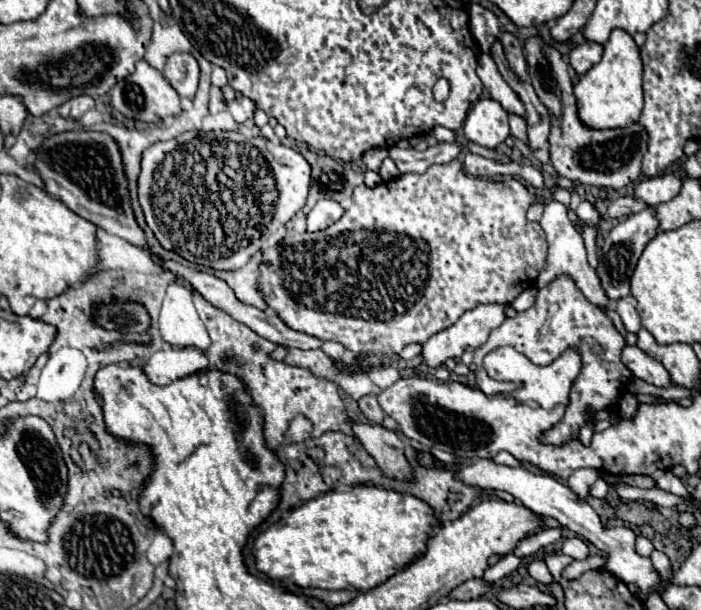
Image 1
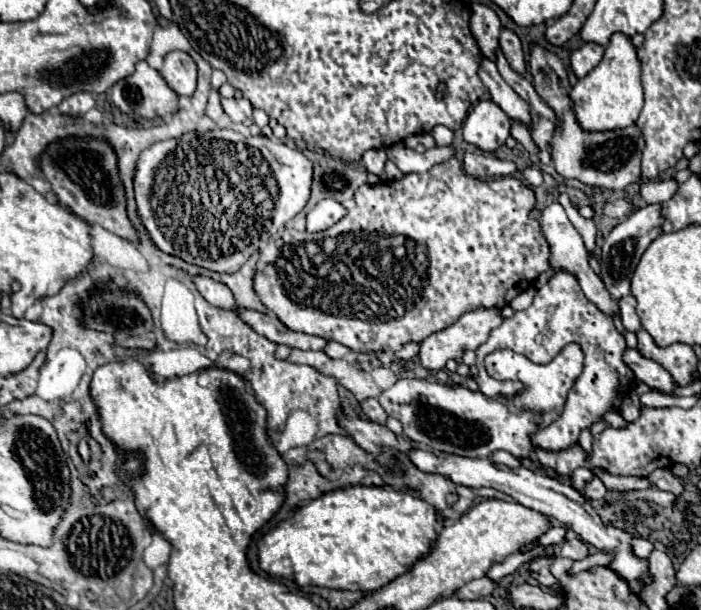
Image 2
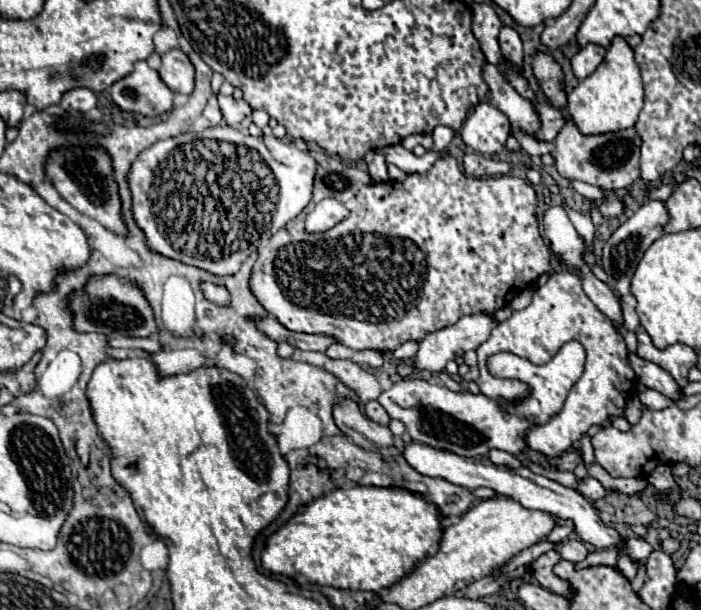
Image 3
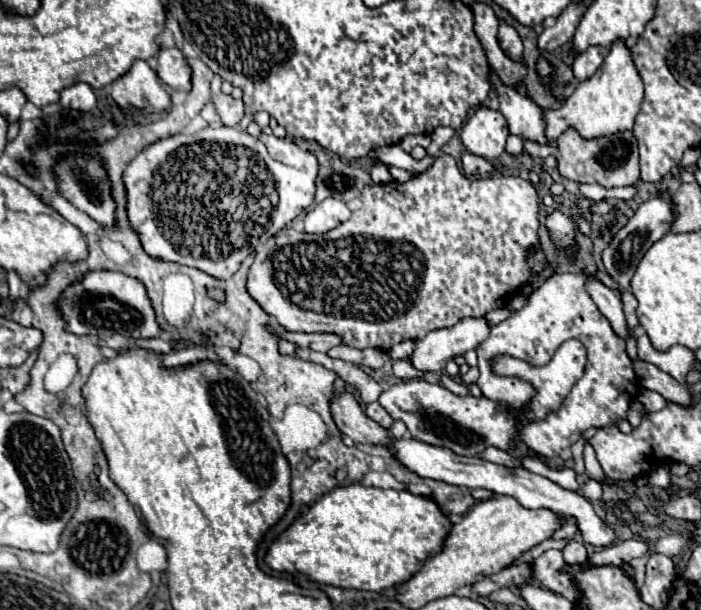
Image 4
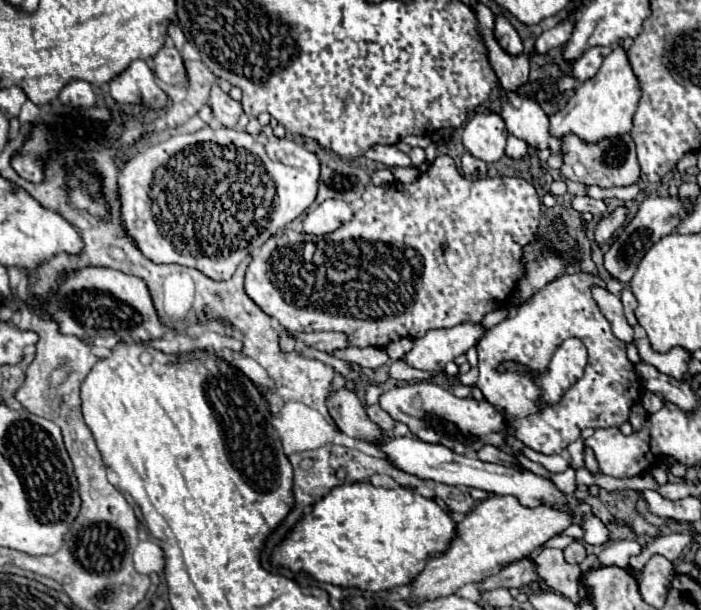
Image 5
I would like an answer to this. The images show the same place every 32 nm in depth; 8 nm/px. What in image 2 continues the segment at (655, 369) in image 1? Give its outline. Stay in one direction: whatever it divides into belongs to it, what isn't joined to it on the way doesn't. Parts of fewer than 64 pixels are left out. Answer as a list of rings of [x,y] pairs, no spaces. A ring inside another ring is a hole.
[[[626,350],[624,362],[632,368],[636,378],[642,380],[644,384],[648,384],[650,388],[654,388],[658,392],[664,392],[664,394],[674,392],[676,382],[672,380],[672,376],[658,362],[644,358],[638,350]]]

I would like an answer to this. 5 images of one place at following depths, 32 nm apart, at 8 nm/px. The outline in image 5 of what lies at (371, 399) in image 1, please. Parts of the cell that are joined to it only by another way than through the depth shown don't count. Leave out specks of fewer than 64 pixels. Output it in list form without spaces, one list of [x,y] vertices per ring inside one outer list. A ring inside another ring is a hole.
[[[374,404],[374,406],[368,406],[366,408],[366,414],[368,414],[368,418],[382,430],[382,432],[390,432],[390,430],[394,430],[394,420],[378,406],[378,404]]]

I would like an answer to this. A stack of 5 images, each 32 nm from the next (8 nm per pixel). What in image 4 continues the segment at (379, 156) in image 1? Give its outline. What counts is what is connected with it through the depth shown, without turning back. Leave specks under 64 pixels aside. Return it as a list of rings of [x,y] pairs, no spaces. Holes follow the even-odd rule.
[[[376,164],[376,166],[372,168],[370,176],[372,176],[372,182],[374,182],[374,184],[386,184],[386,182],[392,180],[392,176],[390,176],[390,172],[388,172],[388,168],[386,168],[384,164]]]

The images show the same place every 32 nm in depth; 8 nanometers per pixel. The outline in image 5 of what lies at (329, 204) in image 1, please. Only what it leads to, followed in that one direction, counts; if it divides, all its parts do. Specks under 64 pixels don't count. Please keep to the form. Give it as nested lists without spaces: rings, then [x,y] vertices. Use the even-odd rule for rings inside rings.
[[[326,200],[316,210],[310,210],[304,218],[304,232],[314,236],[326,236],[350,222],[354,210],[342,200]]]

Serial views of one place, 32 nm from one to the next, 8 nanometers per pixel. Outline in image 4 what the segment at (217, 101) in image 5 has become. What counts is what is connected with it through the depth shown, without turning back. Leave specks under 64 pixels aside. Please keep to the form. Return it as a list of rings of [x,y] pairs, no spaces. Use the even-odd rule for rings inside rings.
[[[218,76],[212,82],[212,102],[216,106],[220,122],[224,126],[236,126],[242,120],[242,116],[244,116],[244,103],[242,100],[238,102],[232,96],[224,94],[220,90],[220,82],[222,82],[222,78],[218,78]]]

